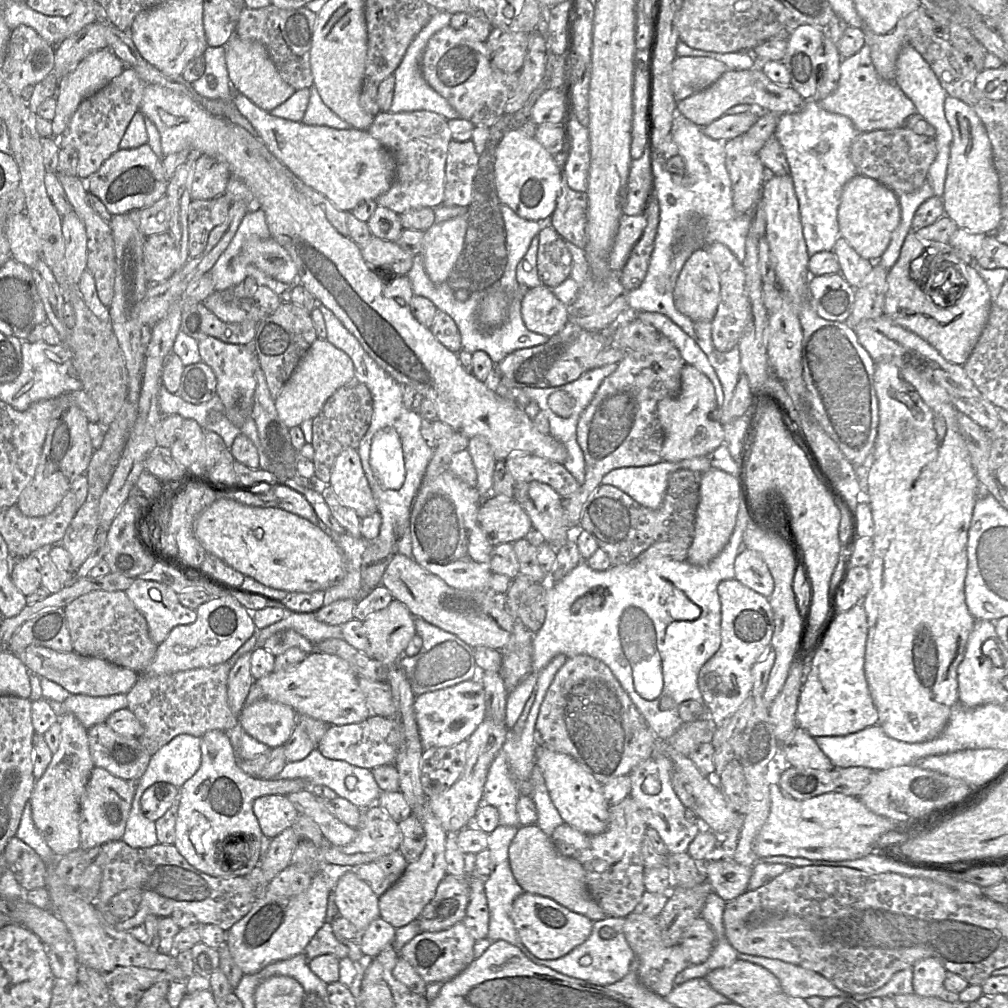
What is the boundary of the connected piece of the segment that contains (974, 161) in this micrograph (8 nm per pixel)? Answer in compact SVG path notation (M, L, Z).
M947 96L944 111L953 134L942 197L945 215L955 222L958 229L984 235L994 234L1000 225L1001 199L987 131L973 109L956 98Z

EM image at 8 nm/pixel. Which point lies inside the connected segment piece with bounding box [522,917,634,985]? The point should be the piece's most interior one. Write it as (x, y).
(598, 961)

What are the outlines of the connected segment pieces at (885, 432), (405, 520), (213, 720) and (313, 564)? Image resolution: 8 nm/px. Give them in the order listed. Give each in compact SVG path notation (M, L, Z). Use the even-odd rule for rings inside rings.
M876 363L875 364L875 372L874 372L874 386L875 391L877 394L878 402L879 402L879 424L878 424L878 433L877 437L874 443L874 448L872 452L872 458L870 462L867 464L867 466L861 466L867 468L867 493L866 493L866 500L870 506L871 509L871 515L874 525L874 533L871 538L872 544L873 544L873 555L872 559L867 566L868 572L869 572L869 578L870 578L870 589L866 596L862 599L861 604L865 610L866 616L867 616L867 623L868 623L868 633L867 633L867 640L866 640L866 652L865 652L865 676L867 680L867 684L869 687L870 695L872 697L873 703L877 709L878 715L879 715L879 721L878 724L881 726L883 731L891 738L906 742L906 743L920 743L932 740L936 737L938 737L945 729L953 707L959 702L959 688L958 688L958 679L957 679L957 669L959 664L962 662L967 641L969 638L969 635L975 625L976 619L972 616L970 613L966 600L965 600L965 578L967 574L967 567L968 567L968 556L967 556L967 543L968 543L968 532L970 528L970 524L972 521L974 506L976 504L976 501L978 499L978 490L979 490L979 480L977 478L976 472L971 464L970 456L965 444L964 439L962 438L959 429L958 429L958 423L957 423L957 414L958 411L956 408L948 401L939 401L939 400L932 400L932 401L925 401L921 394L917 391L917 389L908 381L906 381L901 372L900 369L891 363Z
M317 299L316 307L324 317L327 340L351 358L355 368L355 379L366 385L372 396L373 417L357 451L376 502L377 512L381 515L378 539L391 544L393 554L400 553L413 558L410 534L411 508L434 454L434 449L427 445L421 435L423 418L420 413L410 411L404 406L403 386L377 364L334 313Z
M222 663L206 668L197 668L163 675L139 675L136 684L126 694L127 709L139 720L143 734L137 738L140 744L152 756L162 746L180 734L202 737L211 730L229 731L239 723L239 715L232 712L228 702L228 676L233 666Z
M219 498L196 519L194 533L204 550L259 583L289 593L326 590L344 575L343 554L318 525L276 507L254 507Z

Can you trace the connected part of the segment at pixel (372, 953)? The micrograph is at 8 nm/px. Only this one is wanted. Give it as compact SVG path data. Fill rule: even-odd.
M382 917L373 920L365 931L360 933L358 944L366 957L373 959L385 949L393 944L396 928L386 922Z

